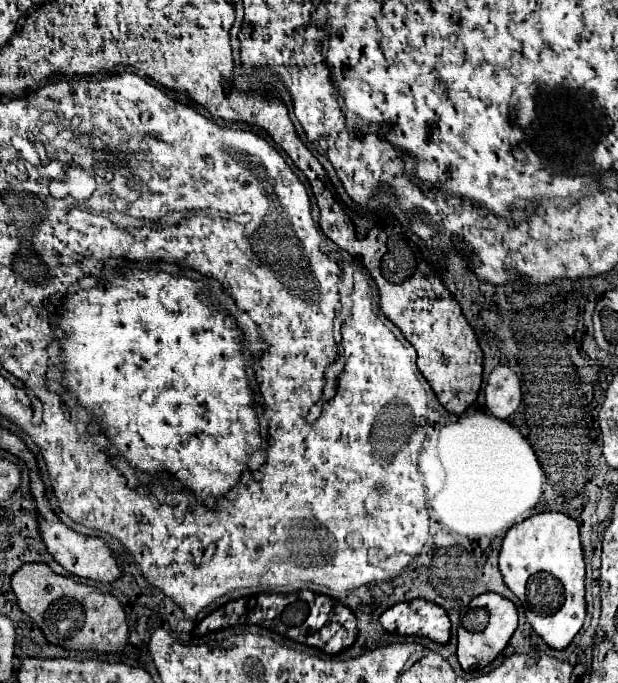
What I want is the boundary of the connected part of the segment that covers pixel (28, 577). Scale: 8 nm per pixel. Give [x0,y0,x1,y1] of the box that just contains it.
[11,564,129,652]

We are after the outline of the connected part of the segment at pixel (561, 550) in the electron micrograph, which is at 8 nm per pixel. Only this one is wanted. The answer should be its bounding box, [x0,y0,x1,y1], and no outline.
[499,512,585,650]

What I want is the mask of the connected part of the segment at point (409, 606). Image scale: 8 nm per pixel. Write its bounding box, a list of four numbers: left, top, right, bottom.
[381,600,451,644]

